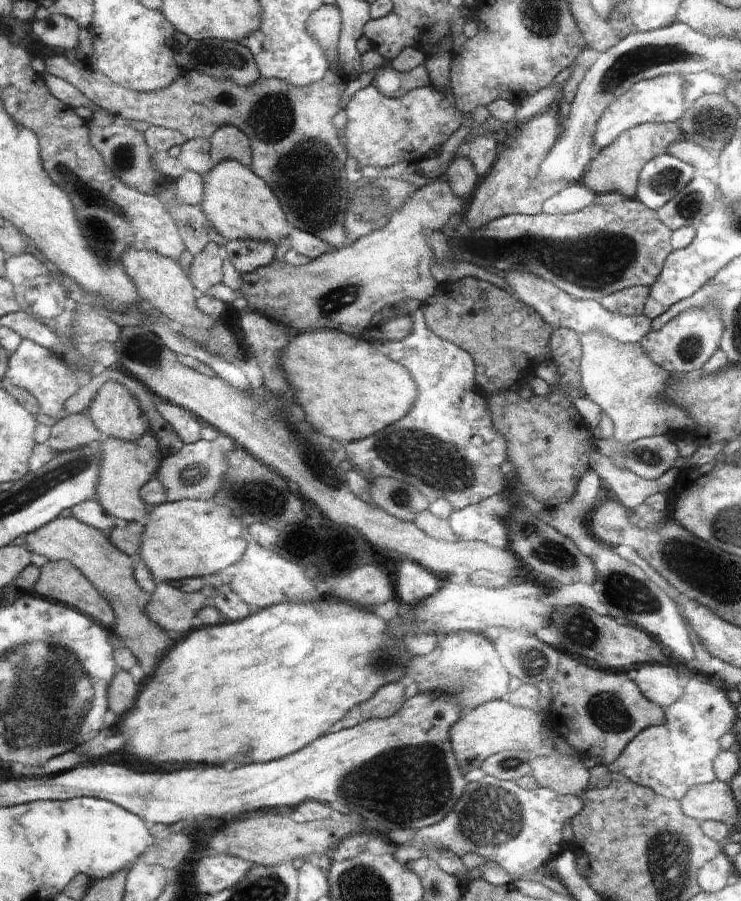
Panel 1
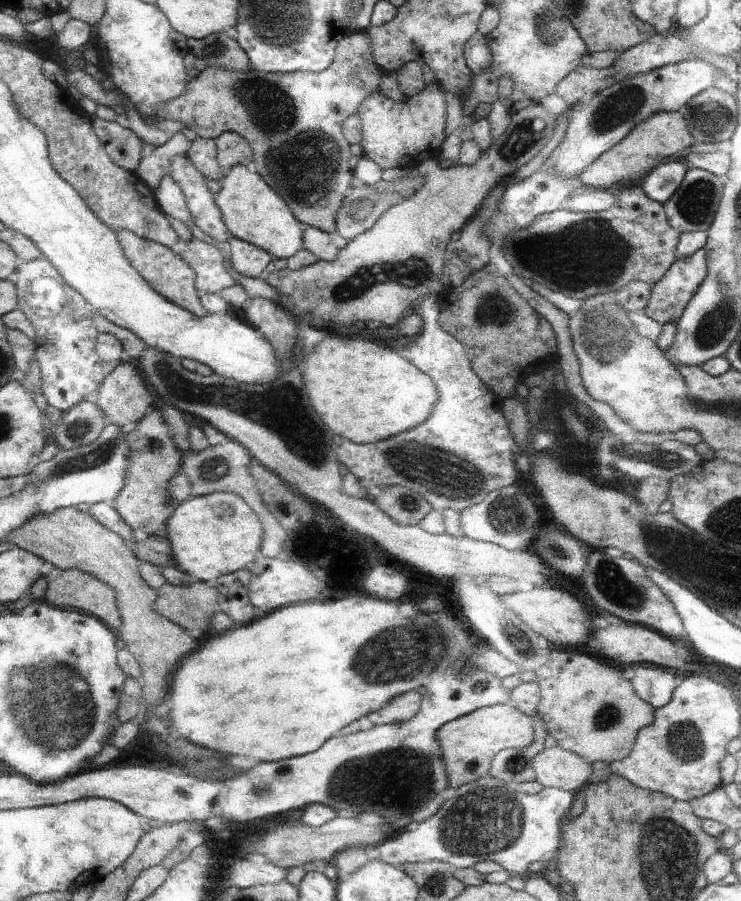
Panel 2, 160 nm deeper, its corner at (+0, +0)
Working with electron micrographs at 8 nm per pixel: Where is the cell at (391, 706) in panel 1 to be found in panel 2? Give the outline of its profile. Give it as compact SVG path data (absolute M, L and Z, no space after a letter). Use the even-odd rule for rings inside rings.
M410 691L400 695L400 700L391 700L388 708L381 708L380 712L374 712L368 716L372 724L396 724L396 722L406 722L410 720L419 710L421 695L415 691Z

